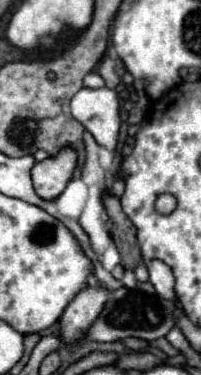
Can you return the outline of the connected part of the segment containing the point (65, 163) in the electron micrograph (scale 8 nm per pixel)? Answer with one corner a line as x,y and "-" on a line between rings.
65,149
65,153
59,153
57,157
49,157
41,163
35,163
31,169
31,181
33,181
35,193
45,201
57,199
67,187
73,175
75,163
77,163
77,157
73,149

